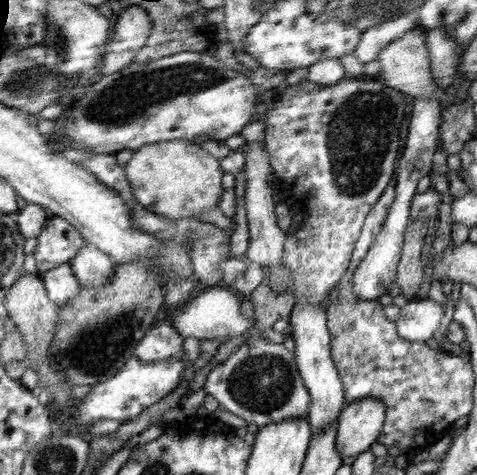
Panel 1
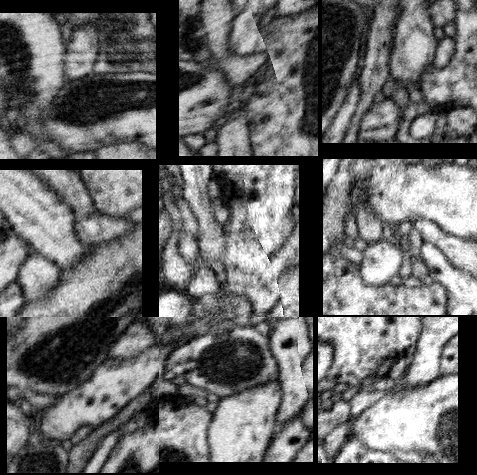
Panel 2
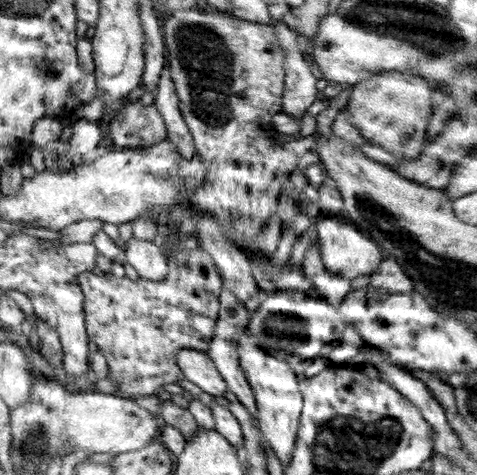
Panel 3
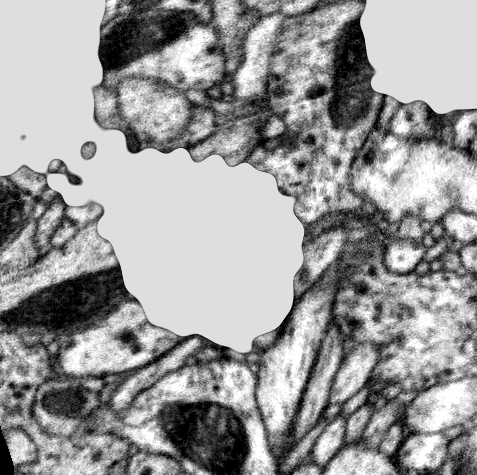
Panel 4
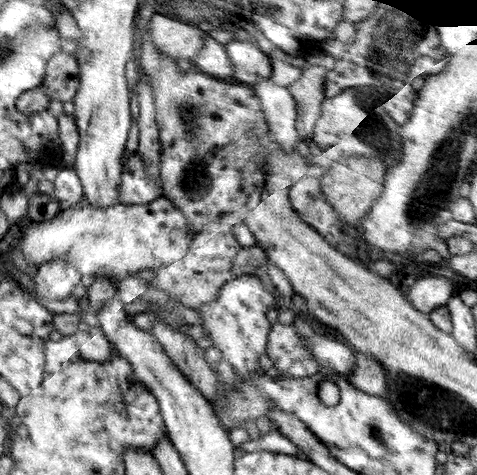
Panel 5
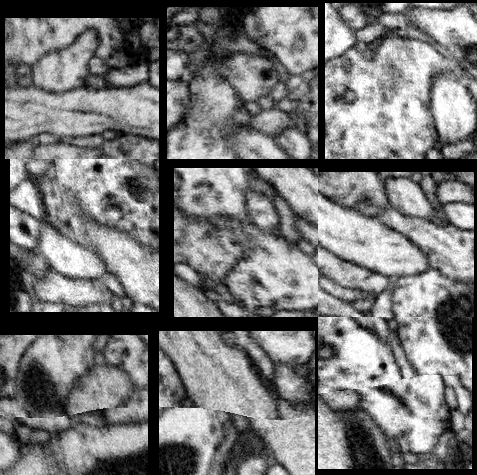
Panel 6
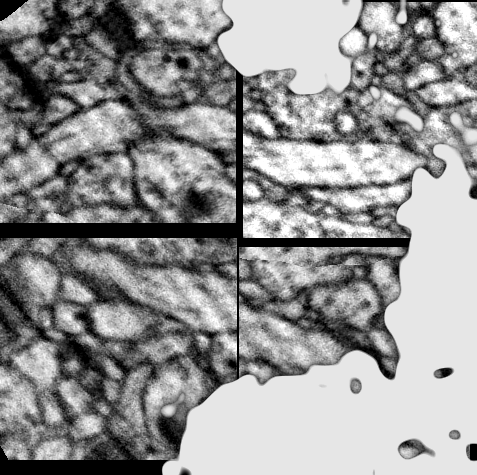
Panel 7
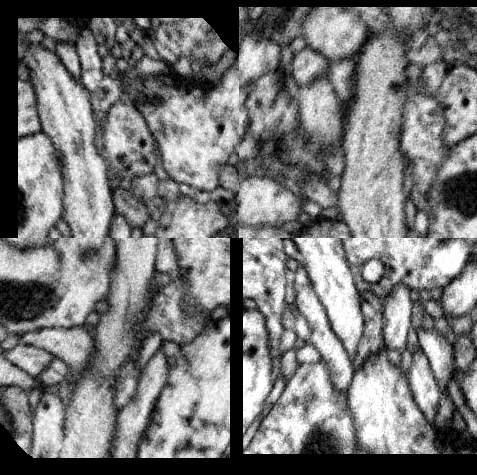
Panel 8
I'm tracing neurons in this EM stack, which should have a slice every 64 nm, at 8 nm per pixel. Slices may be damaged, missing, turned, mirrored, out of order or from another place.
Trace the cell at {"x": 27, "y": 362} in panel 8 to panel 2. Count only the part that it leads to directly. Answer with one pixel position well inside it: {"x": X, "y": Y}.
{"x": 39, "y": 278}

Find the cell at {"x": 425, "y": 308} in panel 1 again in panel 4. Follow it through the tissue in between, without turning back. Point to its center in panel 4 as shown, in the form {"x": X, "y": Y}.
{"x": 402, "y": 255}

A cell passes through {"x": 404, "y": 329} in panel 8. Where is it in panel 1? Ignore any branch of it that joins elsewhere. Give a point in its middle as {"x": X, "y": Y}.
{"x": 360, "y": 427}

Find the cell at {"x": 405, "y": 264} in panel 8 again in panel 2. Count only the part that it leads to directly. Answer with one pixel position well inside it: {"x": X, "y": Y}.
{"x": 373, "y": 322}

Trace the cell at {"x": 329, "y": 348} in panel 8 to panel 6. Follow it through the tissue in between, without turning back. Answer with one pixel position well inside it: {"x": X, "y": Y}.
{"x": 348, "y": 274}

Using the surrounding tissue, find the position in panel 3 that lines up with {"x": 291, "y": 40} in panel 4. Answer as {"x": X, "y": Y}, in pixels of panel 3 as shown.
{"x": 262, "y": 48}

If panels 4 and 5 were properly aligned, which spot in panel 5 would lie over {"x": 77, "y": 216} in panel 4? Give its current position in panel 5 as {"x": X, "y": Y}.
{"x": 431, "y": 305}

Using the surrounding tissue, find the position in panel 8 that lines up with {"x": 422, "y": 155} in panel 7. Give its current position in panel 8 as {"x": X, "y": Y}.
{"x": 360, "y": 360}

